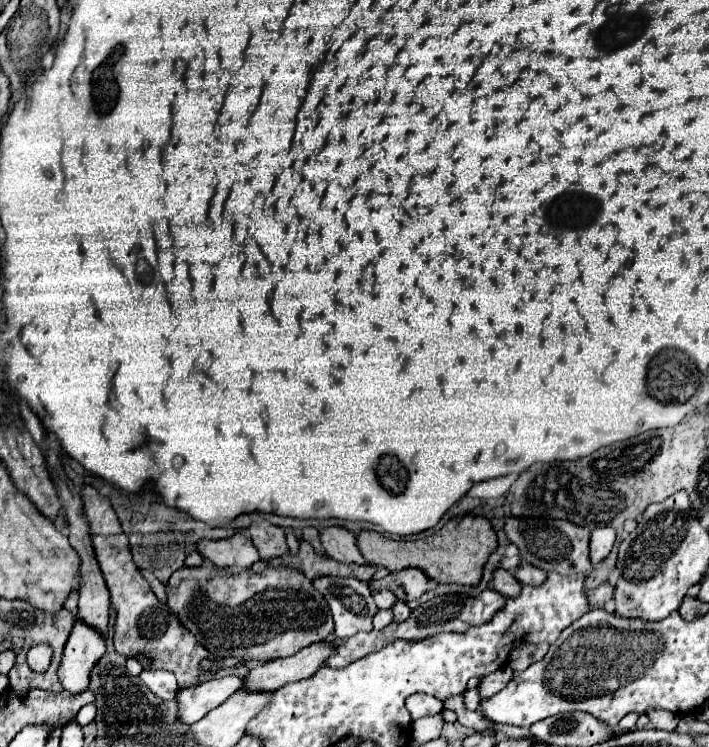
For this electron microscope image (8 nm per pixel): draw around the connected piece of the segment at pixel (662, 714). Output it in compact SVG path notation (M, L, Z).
M650 708L646 712L646 716L650 718L652 726L660 728L660 730L674 730L676 724L678 724L678 716L676 714L666 712L666 710L658 710L658 708Z

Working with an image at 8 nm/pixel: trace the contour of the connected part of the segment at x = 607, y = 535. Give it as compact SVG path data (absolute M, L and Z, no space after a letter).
M598 526L592 530L592 536L590 536L590 560L592 560L592 564L602 562L610 554L610 550L614 546L614 538L616 538L616 534L610 526Z

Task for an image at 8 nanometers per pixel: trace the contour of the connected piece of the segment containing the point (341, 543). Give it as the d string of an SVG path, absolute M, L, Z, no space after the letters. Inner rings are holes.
M328 526L320 530L320 542L324 552L338 560L338 562L356 562L356 564L366 564L364 558L360 556L356 542L354 542L354 534L342 526Z

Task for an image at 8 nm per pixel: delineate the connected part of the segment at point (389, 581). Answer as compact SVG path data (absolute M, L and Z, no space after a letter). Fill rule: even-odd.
M404 568L402 572L390 572L382 580L370 582L370 588L380 590L388 588L394 592L394 596L402 602L410 602L420 598L426 590L432 588L432 580L420 570L420 568Z

